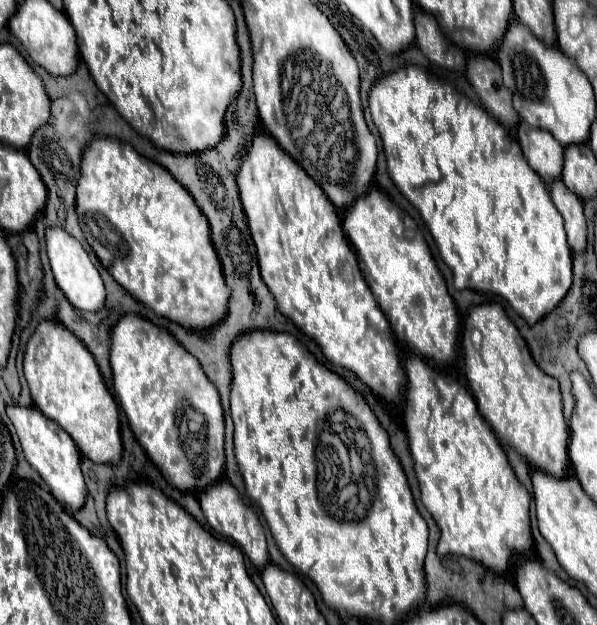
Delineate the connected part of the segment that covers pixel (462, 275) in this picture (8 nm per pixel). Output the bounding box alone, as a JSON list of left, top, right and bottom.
[369,65,573,325]

